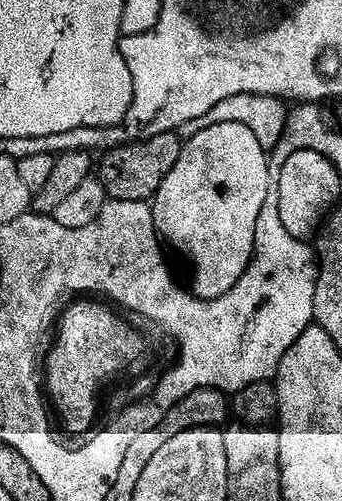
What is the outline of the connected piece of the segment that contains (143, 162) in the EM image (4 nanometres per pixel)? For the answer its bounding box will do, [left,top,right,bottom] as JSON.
[97,132,184,202]

